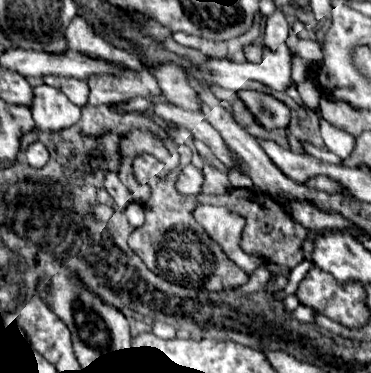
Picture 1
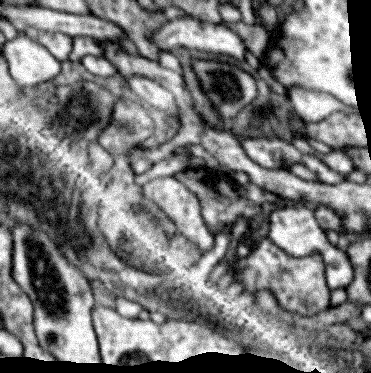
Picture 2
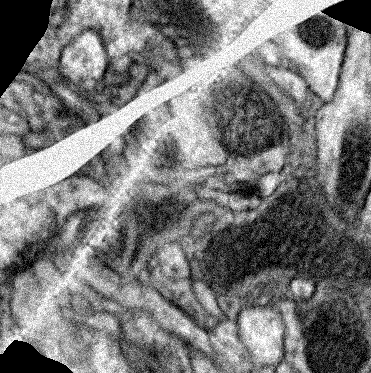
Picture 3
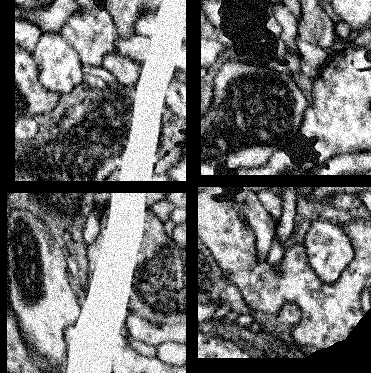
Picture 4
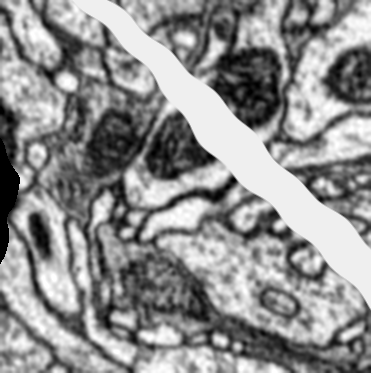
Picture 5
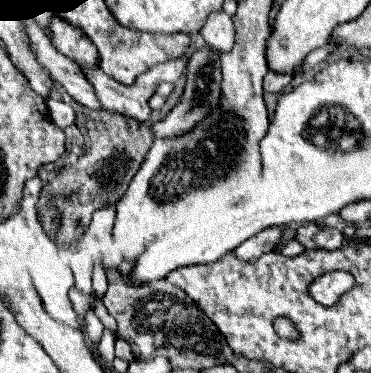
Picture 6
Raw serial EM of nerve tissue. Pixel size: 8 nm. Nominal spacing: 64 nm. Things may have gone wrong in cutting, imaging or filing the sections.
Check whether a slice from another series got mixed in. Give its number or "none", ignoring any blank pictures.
none

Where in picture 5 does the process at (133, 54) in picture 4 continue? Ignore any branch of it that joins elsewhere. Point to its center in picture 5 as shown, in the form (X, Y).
(183, 38)

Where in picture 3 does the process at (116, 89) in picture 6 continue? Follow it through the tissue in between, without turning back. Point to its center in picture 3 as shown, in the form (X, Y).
(173, 262)

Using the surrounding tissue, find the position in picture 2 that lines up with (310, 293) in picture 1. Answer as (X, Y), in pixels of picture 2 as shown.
(264, 274)

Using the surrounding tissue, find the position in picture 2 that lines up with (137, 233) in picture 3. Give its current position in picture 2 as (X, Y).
(189, 94)

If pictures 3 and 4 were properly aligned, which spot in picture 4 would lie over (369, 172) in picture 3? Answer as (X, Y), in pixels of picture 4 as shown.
(13, 277)

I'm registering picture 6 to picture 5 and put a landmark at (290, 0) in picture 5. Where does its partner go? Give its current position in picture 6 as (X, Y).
(269, 55)

